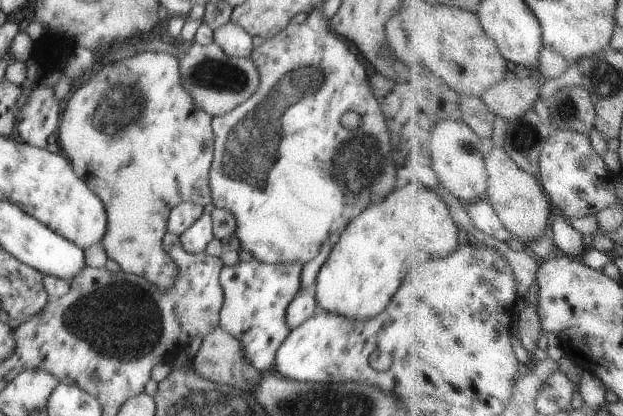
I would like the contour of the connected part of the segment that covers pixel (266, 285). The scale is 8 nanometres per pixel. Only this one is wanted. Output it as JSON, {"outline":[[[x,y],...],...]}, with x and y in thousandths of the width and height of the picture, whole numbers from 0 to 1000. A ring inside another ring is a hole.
{"outline":[[[404,620],[403,627],[384,625],[380,637],[358,637],[355,644],[360,726],[353,748],[353,786],[387,825],[393,863],[419,899],[438,882],[443,844],[464,805],[459,748],[482,700],[486,639],[483,632],[416,632]]]}

